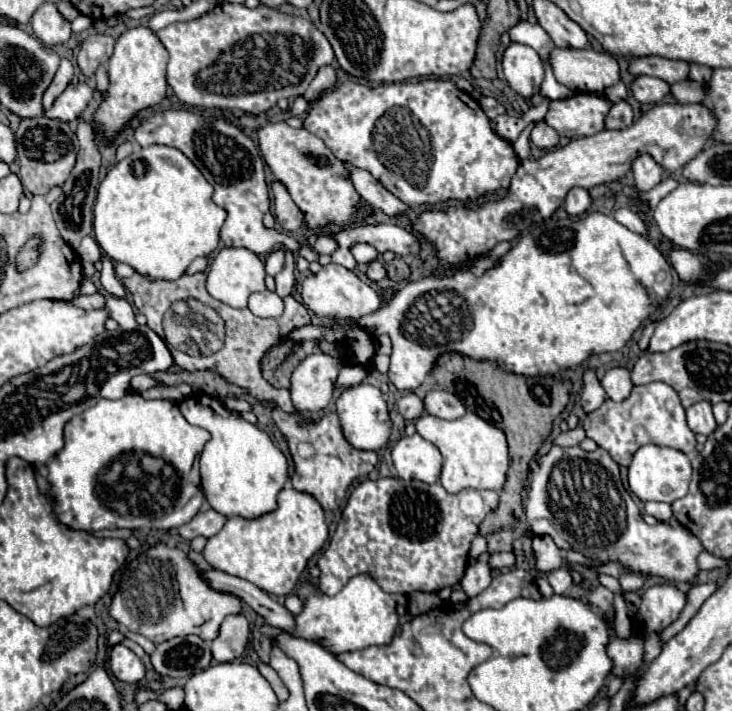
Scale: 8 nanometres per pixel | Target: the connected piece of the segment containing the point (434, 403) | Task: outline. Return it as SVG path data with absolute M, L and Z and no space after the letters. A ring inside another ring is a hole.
M431 389L423 399L425 411L439 419L459 419L465 415L465 405L453 395L443 389Z

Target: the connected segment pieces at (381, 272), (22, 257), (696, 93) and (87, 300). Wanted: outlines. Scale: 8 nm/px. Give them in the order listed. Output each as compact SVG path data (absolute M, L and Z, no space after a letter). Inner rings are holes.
M371 261L371 263L369 263L369 267L367 267L367 277L369 277L371 281L379 281L379 279L383 279L385 275L387 275L387 271L385 271L383 263L379 263L379 261Z
M31 237L17 253L15 257L15 265L17 265L17 271L27 271L29 267L33 267L37 263L37 255L39 255L39 245L41 245L41 239L39 237Z
M679 81L679 83L673 83L669 85L671 93L673 93L673 99L681 105L685 103L699 103L703 97L705 97L705 85L701 83L691 83L691 81Z
M95 293L95 295L79 295L79 297L69 299L67 303L75 305L75 307L81 307L81 309L101 309L101 307L105 307L105 297L101 293Z

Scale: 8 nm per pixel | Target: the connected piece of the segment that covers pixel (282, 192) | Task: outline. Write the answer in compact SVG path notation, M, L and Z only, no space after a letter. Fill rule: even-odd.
M275 179L271 183L271 191L273 191L273 201L275 201L275 217L277 217L279 225L285 231L297 231L305 223L301 209L293 203L289 191L285 189L285 185L281 181Z

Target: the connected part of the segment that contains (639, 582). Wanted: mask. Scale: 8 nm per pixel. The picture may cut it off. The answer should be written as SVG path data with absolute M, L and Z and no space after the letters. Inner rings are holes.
M623 575L623 577L619 577L619 581L621 581L623 591L641 591L645 585L645 581L637 575Z

